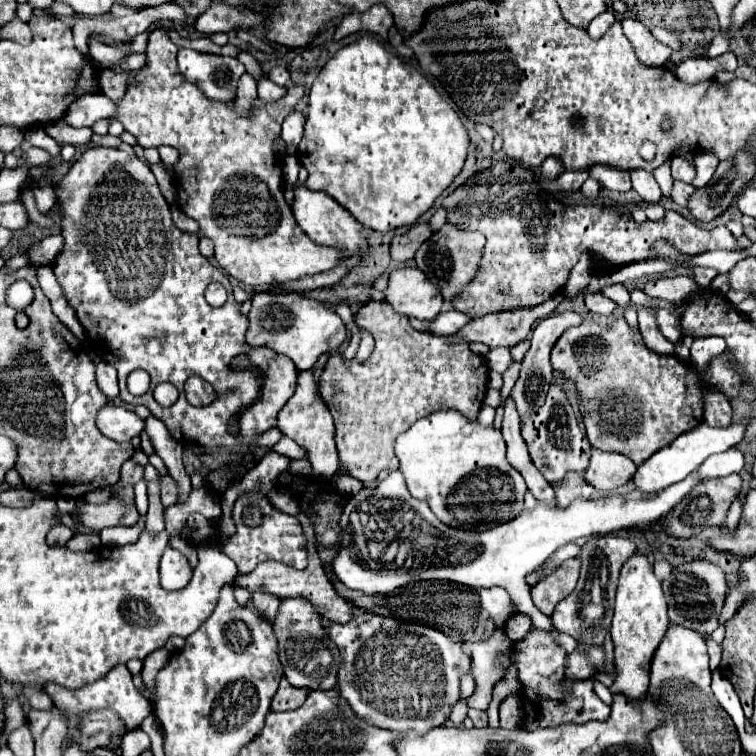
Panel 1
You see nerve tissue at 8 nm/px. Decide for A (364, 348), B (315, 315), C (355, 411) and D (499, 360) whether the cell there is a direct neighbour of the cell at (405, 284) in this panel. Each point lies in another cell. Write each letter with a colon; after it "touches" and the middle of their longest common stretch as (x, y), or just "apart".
A: apart
B: apart
C: touches (394, 310)
D: apart

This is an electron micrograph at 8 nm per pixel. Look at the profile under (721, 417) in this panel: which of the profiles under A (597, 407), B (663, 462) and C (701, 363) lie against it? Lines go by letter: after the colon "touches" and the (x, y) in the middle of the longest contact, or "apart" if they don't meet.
A: touches (704, 396)
B: touches (716, 426)
C: apart

